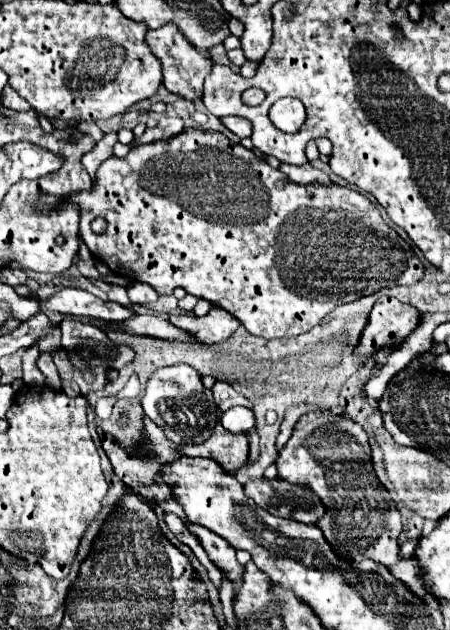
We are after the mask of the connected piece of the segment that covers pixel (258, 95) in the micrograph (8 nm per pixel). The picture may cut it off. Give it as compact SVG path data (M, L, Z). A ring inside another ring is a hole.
M251 87L245 90L242 94L242 102L248 104L248 106L258 106L260 102L263 102L266 94L259 88Z

